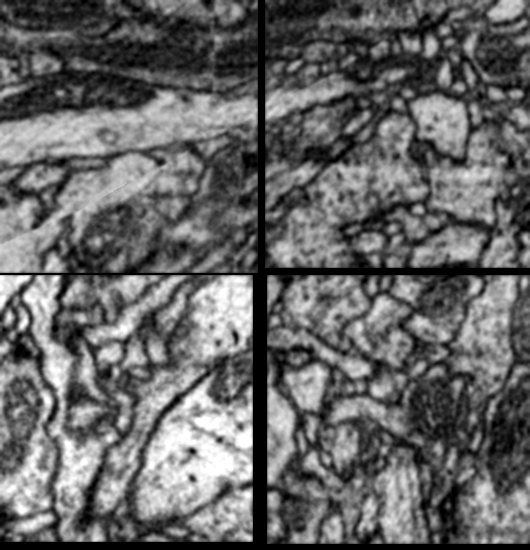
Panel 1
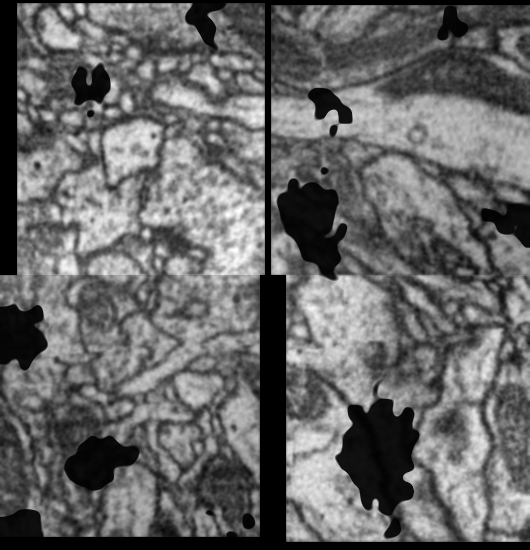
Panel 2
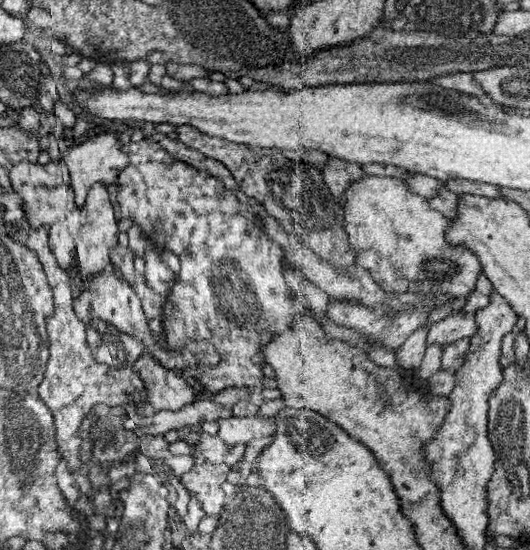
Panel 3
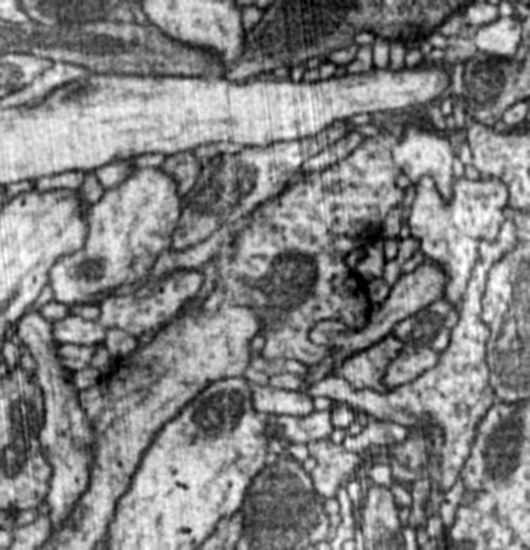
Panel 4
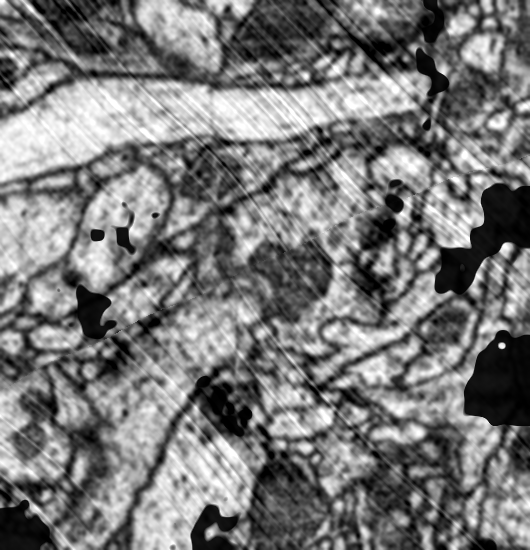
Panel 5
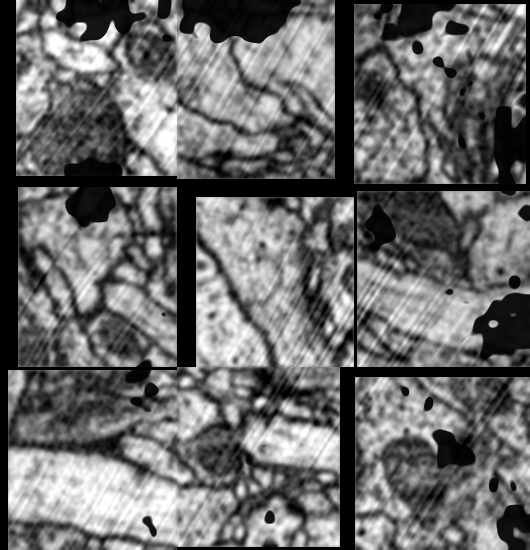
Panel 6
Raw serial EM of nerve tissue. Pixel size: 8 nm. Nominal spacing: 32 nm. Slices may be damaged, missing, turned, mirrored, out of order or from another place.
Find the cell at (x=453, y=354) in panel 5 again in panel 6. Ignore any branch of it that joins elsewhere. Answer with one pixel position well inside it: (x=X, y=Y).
(x=115, y=341)

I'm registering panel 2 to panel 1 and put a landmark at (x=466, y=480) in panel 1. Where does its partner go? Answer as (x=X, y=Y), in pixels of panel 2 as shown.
(x=52, y=508)

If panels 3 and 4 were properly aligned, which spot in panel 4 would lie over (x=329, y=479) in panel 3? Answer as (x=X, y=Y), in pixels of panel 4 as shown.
(x=201, y=457)

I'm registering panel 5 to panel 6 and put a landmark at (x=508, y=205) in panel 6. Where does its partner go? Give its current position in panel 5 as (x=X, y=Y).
(x=190, y=12)

